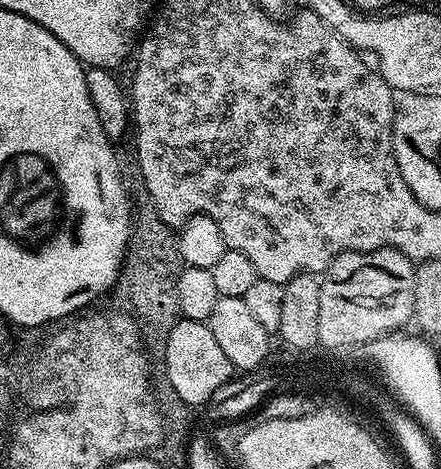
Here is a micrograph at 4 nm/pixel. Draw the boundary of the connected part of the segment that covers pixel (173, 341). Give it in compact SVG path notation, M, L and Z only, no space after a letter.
M185 319L175 321L168 335L166 370L168 379L172 379L172 387L176 387L176 395L180 395L180 399L184 399L184 403L191 407L204 404L230 376L235 376L236 373L228 355L224 355L224 350L216 344L209 324L205 321Z

